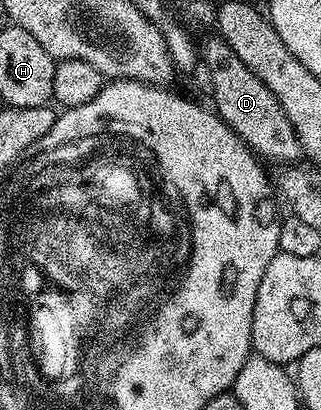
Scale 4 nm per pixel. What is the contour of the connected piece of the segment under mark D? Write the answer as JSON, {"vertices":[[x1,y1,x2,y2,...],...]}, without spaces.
{"vertices":[[212,38,200,44,199,54,204,69,209,70,209,83,213,86,212,106,218,117,262,160,281,163,277,165,296,164,303,155,299,137,287,119,287,113,283,113,283,105,279,105,275,93,271,93,261,78,235,57,235,49,231,49,227,41]]}

